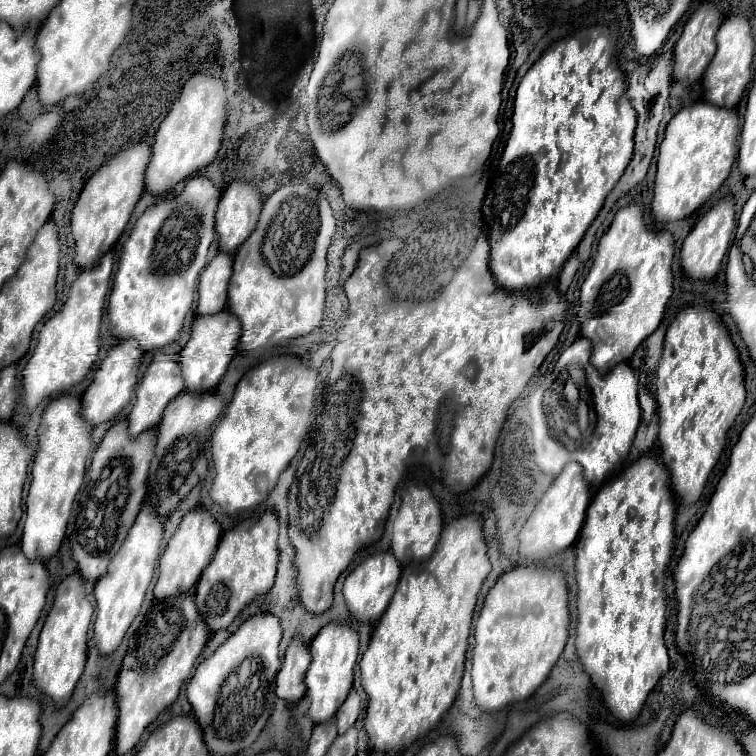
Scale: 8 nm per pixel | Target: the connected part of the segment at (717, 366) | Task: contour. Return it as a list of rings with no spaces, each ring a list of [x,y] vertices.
[[[687,308],[671,322],[655,372],[659,404],[659,444],[671,474],[671,488],[683,504],[699,500],[717,464],[727,430],[745,404],[743,366],[739,354],[711,308]]]

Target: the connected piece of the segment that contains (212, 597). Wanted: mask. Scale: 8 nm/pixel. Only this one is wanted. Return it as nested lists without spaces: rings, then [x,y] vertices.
[[[263,512],[257,518],[237,524],[221,538],[219,548],[211,564],[203,570],[195,590],[195,604],[199,616],[209,626],[211,632],[227,628],[249,602],[269,592],[269,588],[273,586],[279,556],[277,530],[279,530],[277,516],[273,512]]]

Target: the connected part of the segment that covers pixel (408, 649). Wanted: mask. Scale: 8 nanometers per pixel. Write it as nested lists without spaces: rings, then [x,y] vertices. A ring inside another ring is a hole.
[[[459,516],[445,524],[439,546],[427,562],[417,564],[419,576],[411,576],[411,570],[403,570],[397,592],[381,616],[371,634],[369,648],[359,660],[361,684],[367,692],[369,704],[365,714],[365,730],[369,746],[375,754],[389,754],[409,748],[419,736],[431,730],[441,716],[451,708],[461,686],[467,640],[471,632],[471,618],[483,580],[491,572],[487,558],[487,544],[483,536],[481,516]]]

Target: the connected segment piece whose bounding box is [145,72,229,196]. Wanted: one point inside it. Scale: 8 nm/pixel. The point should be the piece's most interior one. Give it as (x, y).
(188, 139)

